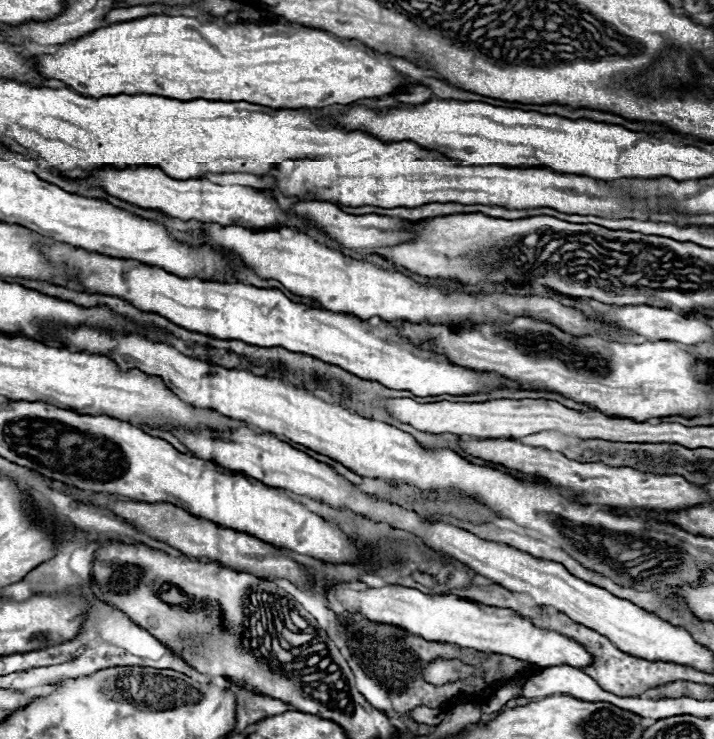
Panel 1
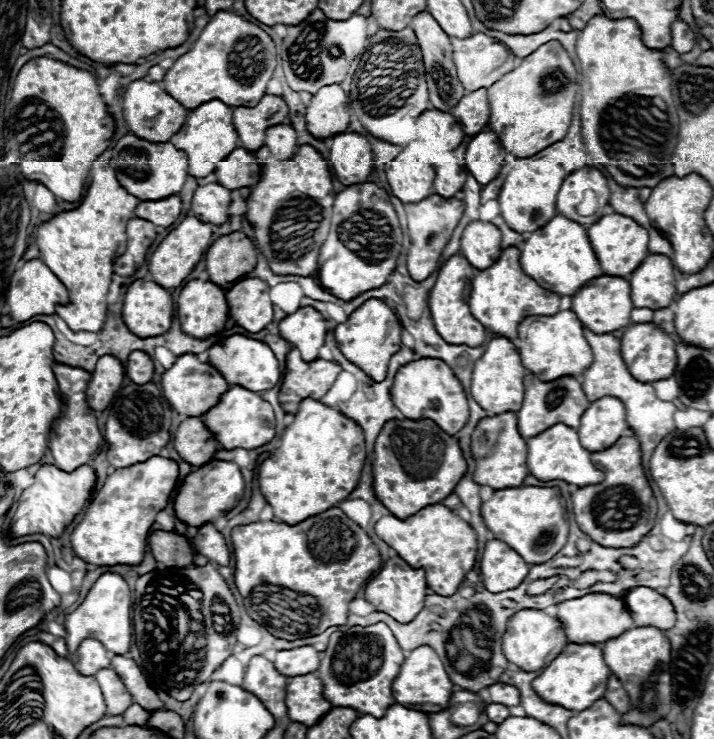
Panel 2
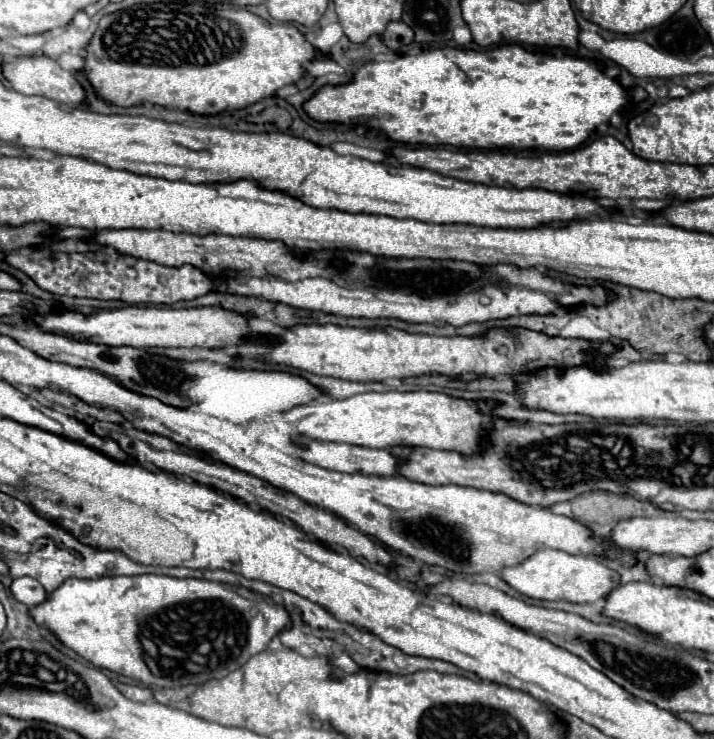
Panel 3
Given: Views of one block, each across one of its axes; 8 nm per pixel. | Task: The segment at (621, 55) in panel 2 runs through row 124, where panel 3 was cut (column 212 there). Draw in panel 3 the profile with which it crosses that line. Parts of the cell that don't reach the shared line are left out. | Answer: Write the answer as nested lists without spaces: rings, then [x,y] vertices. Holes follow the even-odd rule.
[[[158,574],[102,576],[94,580],[68,578],[42,604],[32,606],[30,616],[92,666],[128,676],[152,688],[176,688],[224,678],[244,666],[248,656],[260,654],[282,628],[290,626],[290,616],[284,606],[264,594],[222,582]]]

